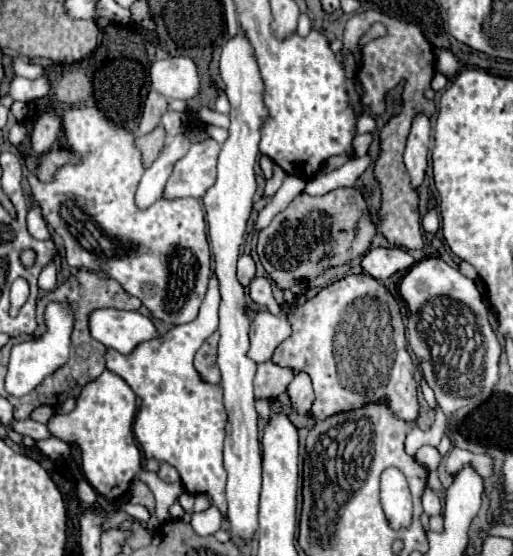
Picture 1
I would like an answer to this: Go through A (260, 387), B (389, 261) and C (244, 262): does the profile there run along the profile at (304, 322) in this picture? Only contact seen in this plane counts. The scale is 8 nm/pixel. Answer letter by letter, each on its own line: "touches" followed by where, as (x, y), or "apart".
A: touches (283, 366)
B: touches (373, 277)
C: apart

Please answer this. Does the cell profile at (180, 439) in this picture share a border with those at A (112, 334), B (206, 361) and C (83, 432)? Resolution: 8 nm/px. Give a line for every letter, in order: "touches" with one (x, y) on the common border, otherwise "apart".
A: touches (133, 347)
B: touches (195, 367)
C: touches (136, 410)

